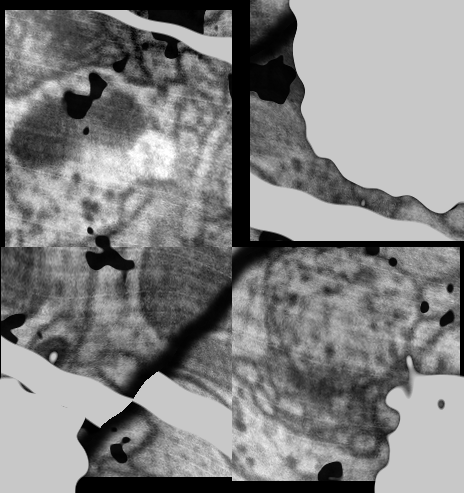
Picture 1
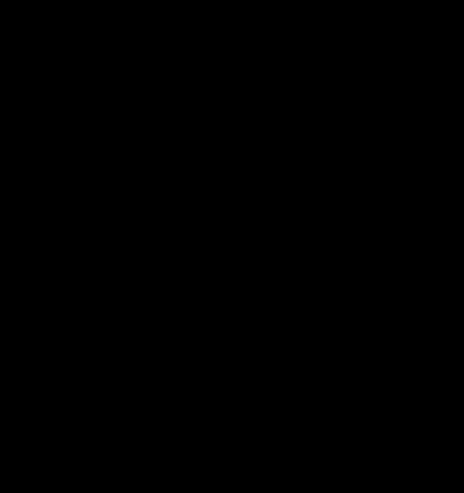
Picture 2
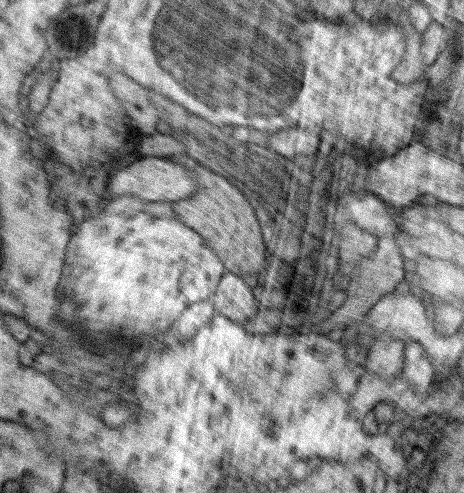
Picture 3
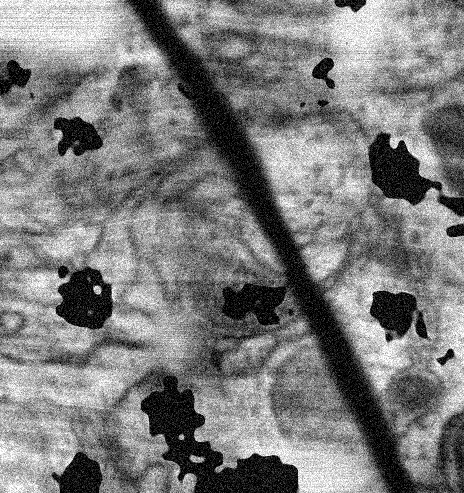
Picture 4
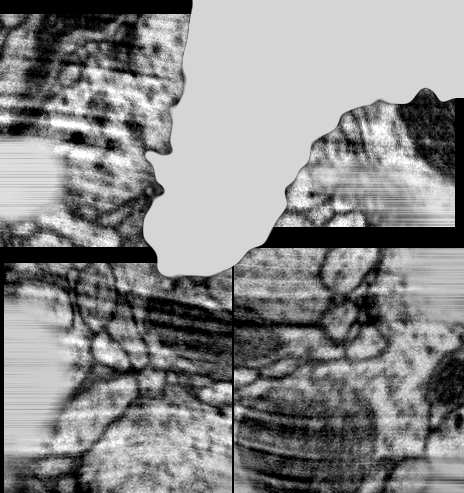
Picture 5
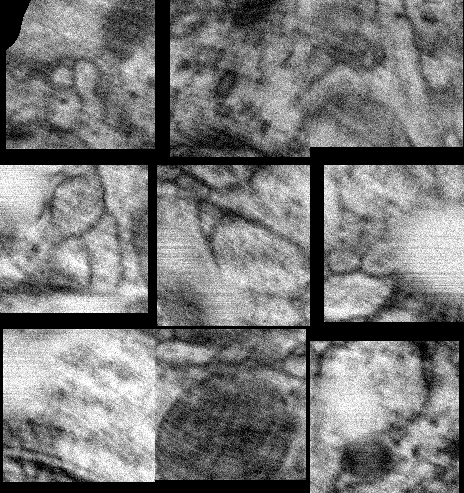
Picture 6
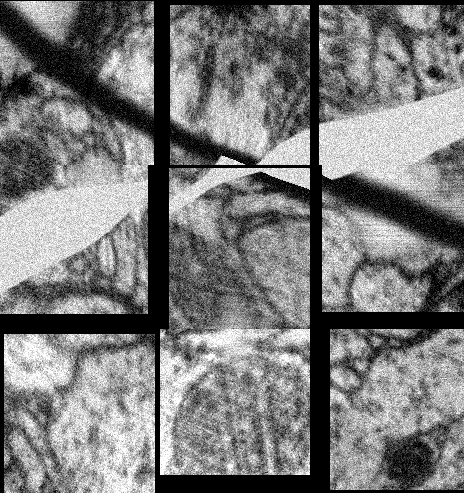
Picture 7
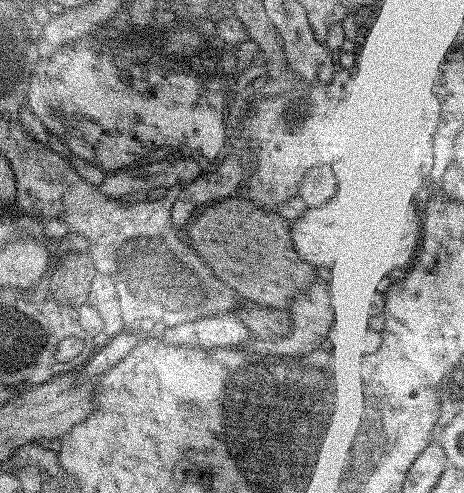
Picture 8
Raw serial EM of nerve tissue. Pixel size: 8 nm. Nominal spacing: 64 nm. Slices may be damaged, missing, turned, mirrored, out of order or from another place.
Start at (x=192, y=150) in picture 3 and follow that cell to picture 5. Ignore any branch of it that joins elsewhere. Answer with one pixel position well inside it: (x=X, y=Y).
(x=187, y=334)

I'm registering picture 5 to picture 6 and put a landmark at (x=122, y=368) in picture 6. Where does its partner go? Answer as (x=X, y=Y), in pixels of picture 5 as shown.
(x=179, y=421)

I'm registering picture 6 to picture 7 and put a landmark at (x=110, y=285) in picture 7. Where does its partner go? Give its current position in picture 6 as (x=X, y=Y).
(x=85, y=286)

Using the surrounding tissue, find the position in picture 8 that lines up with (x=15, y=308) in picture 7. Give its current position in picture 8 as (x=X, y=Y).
(x=33, y=400)

